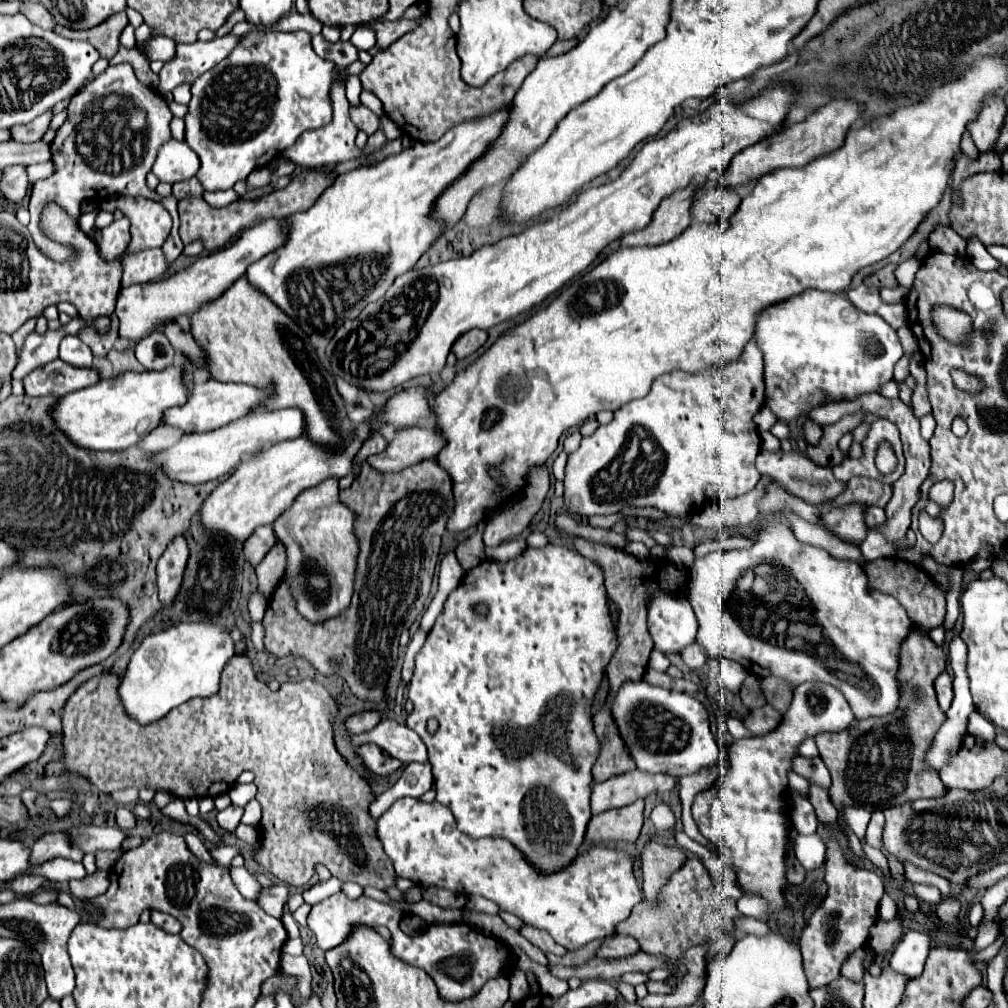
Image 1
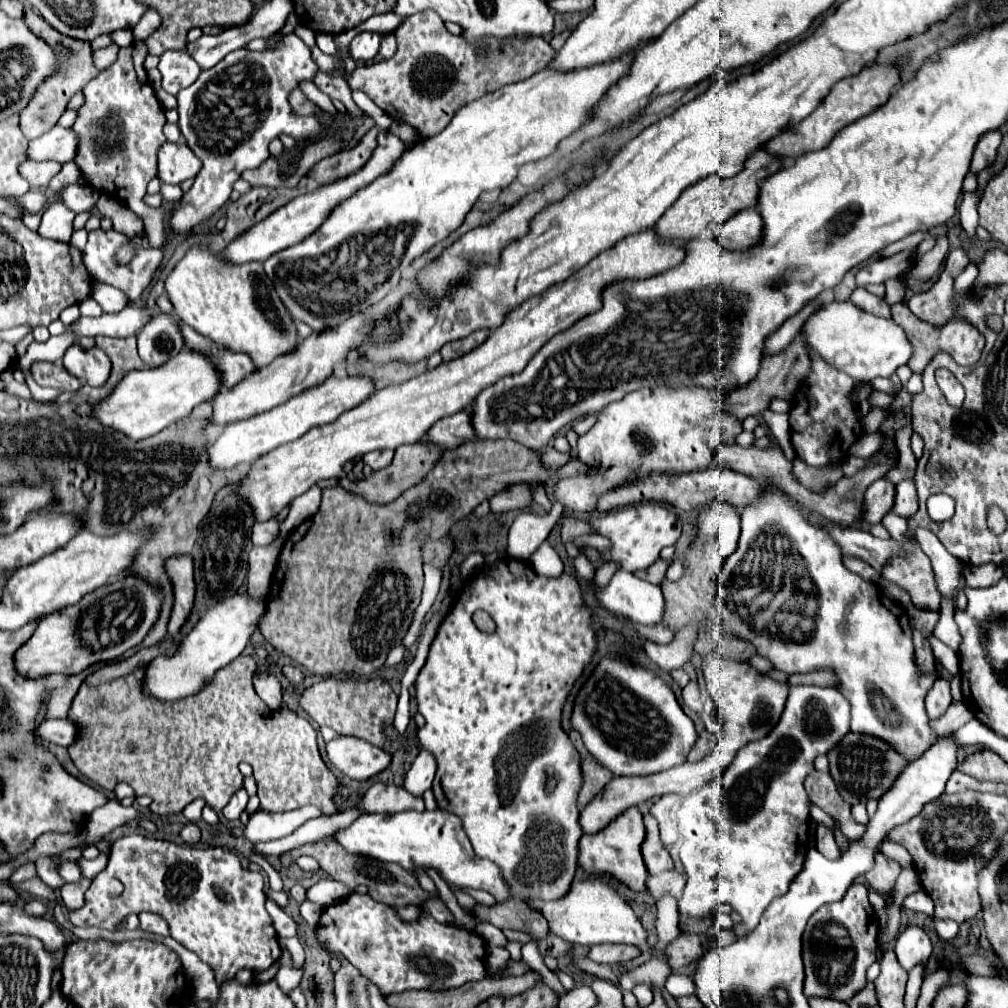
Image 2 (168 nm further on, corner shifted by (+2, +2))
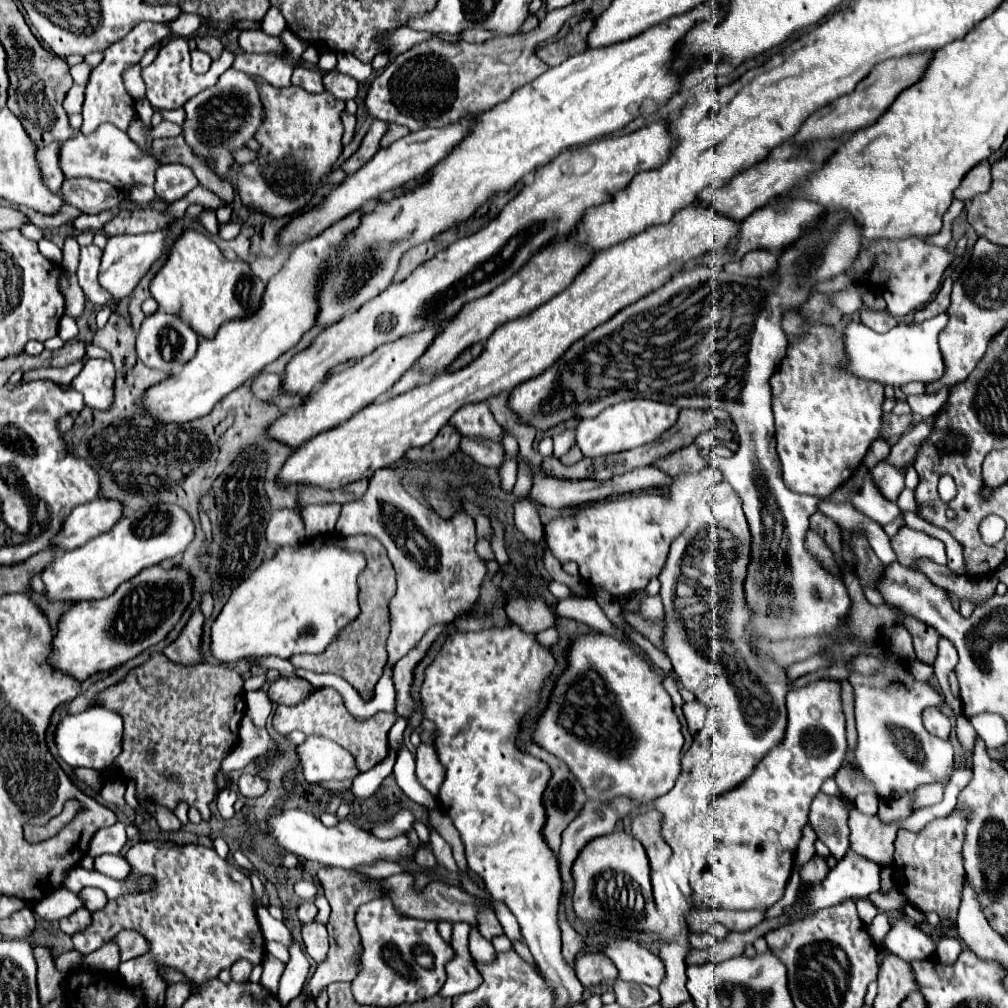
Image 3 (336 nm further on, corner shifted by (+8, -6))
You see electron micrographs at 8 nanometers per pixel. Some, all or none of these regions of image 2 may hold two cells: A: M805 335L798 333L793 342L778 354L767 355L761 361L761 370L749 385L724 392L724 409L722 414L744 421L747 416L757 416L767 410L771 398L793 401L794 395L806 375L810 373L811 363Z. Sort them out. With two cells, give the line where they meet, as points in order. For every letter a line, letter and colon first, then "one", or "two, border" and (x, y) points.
A: one

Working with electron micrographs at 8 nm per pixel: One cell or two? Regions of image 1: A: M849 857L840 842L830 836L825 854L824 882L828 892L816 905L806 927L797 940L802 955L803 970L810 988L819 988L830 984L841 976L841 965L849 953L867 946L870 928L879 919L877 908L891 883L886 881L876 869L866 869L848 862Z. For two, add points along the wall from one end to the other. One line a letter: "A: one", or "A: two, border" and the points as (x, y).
A: one

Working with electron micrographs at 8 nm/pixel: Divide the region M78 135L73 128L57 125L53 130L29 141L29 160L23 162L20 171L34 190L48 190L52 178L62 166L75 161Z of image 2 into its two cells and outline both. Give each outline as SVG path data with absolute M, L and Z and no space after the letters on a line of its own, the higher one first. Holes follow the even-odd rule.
M54 126L53 130L29 141L29 159L66 164L75 161L78 152L78 135L73 128Z
M27 160L20 167L21 175L26 178L31 187L35 190L48 190L52 178L60 172L62 164L48 161Z

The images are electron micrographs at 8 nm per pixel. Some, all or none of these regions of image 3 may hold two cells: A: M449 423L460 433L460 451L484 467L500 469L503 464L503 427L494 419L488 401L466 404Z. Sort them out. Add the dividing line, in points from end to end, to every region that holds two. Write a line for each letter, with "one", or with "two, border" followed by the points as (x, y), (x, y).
A: two, border (461, 437), (488, 438), (500, 443)

